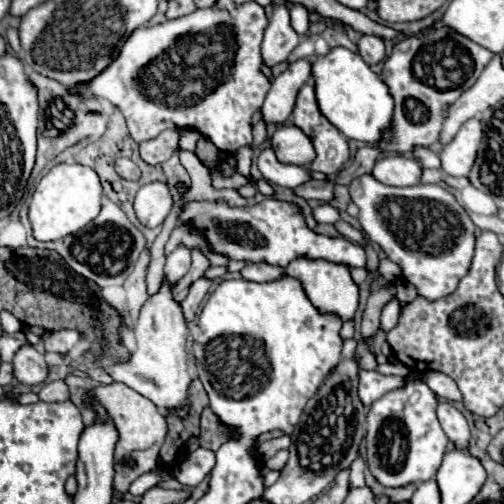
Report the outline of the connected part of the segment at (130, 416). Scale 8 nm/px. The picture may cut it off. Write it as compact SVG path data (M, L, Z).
M111 382L107 386L97 386L97 388L87 392L87 400L85 400L85 406L83 406L83 422L87 426L93 424L93 420L97 420L95 406L105 408L113 426L119 432L119 440L117 440L117 448L115 448L115 464L113 464L115 466L113 488L119 494L125 494L129 490L129 484L137 476L157 468L159 448L161 448L161 444L165 440L165 434L167 434L165 416L159 412L159 408L151 400L143 398L139 392L135 392L133 388L129 388L121 382Z

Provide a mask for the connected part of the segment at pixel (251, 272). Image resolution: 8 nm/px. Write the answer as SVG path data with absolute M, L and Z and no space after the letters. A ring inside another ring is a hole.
M247 264L243 270L241 270L241 276L245 280L253 280L253 282L271 282L271 280L277 280L283 276L283 270L277 268L277 266L271 266L271 264Z

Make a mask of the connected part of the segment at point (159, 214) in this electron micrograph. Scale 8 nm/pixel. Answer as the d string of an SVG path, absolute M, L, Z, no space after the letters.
M165 182L145 184L139 190L139 194L135 196L137 218L141 220L141 224L145 224L149 228L163 224L171 206L173 206L173 196L171 196L171 190Z

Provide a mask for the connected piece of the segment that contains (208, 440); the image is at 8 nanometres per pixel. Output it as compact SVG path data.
M205 408L201 414L201 434L199 434L199 444L209 450L217 450L225 440L229 438L229 430L219 424L215 414Z

